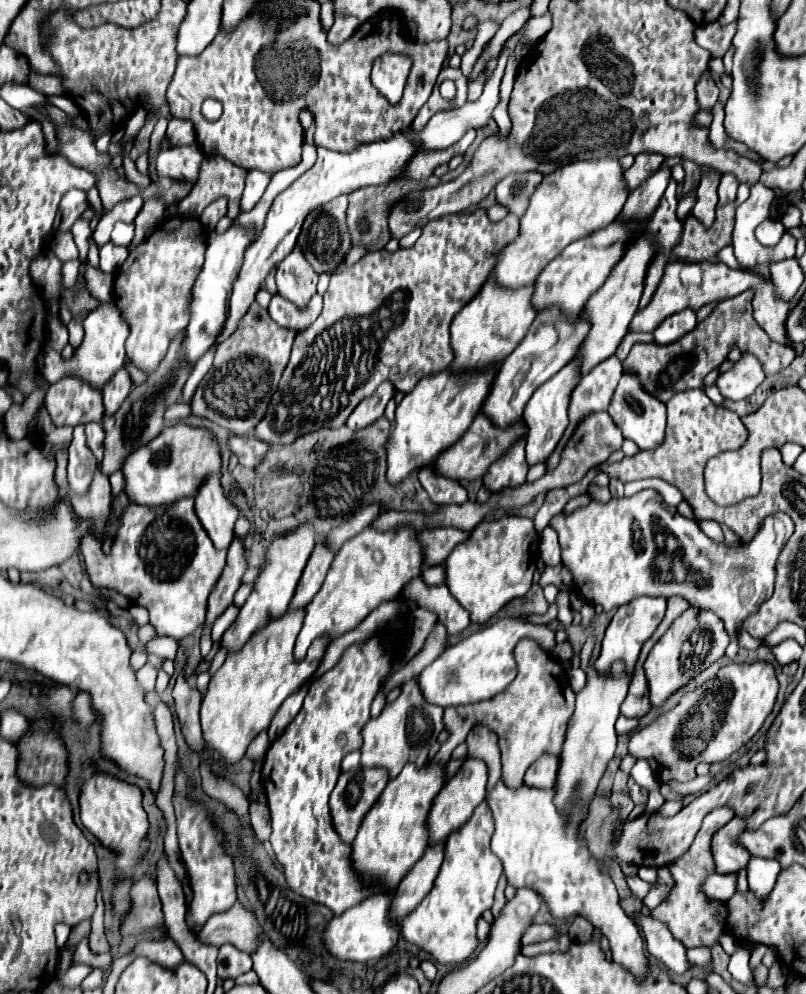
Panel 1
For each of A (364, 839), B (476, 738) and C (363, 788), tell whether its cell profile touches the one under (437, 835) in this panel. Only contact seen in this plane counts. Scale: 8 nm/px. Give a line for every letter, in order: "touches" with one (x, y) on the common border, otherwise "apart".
A: touches (430, 810)
B: touches (487, 768)
C: apart

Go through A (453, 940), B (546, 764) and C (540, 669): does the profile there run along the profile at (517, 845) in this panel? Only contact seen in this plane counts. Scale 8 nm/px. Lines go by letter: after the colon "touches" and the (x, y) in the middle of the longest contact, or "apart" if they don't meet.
A: touches (492, 836)
B: touches (538, 787)
C: touches (511, 787)

